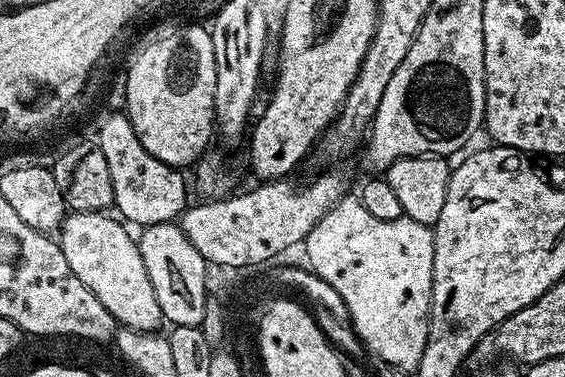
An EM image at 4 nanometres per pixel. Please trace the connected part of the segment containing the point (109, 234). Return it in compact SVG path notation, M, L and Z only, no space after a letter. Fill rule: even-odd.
M71 212L66 220L62 222L60 230L60 244L64 251L64 259L68 259L68 267L76 271L80 283L108 307L108 311L113 315L115 322L119 326L136 331L152 333L161 330L164 325L164 318L160 311L160 303L156 299L156 291L148 279L148 267L144 267L144 259L138 250L137 240L132 236L131 230L117 216L109 217L109 212L101 213L75 213Z

